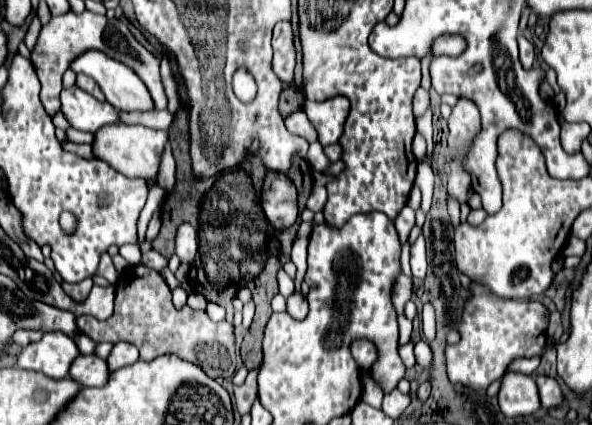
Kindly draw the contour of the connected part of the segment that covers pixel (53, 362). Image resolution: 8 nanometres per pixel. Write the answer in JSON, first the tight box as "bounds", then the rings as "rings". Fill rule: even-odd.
{"bounds":[16,331,80,379],"rings":[[[54,331],[54,333],[44,333],[40,341],[26,345],[18,355],[16,365],[20,369],[40,371],[52,379],[64,379],[68,377],[70,363],[78,355],[80,353],[74,341],[64,333]]]}

